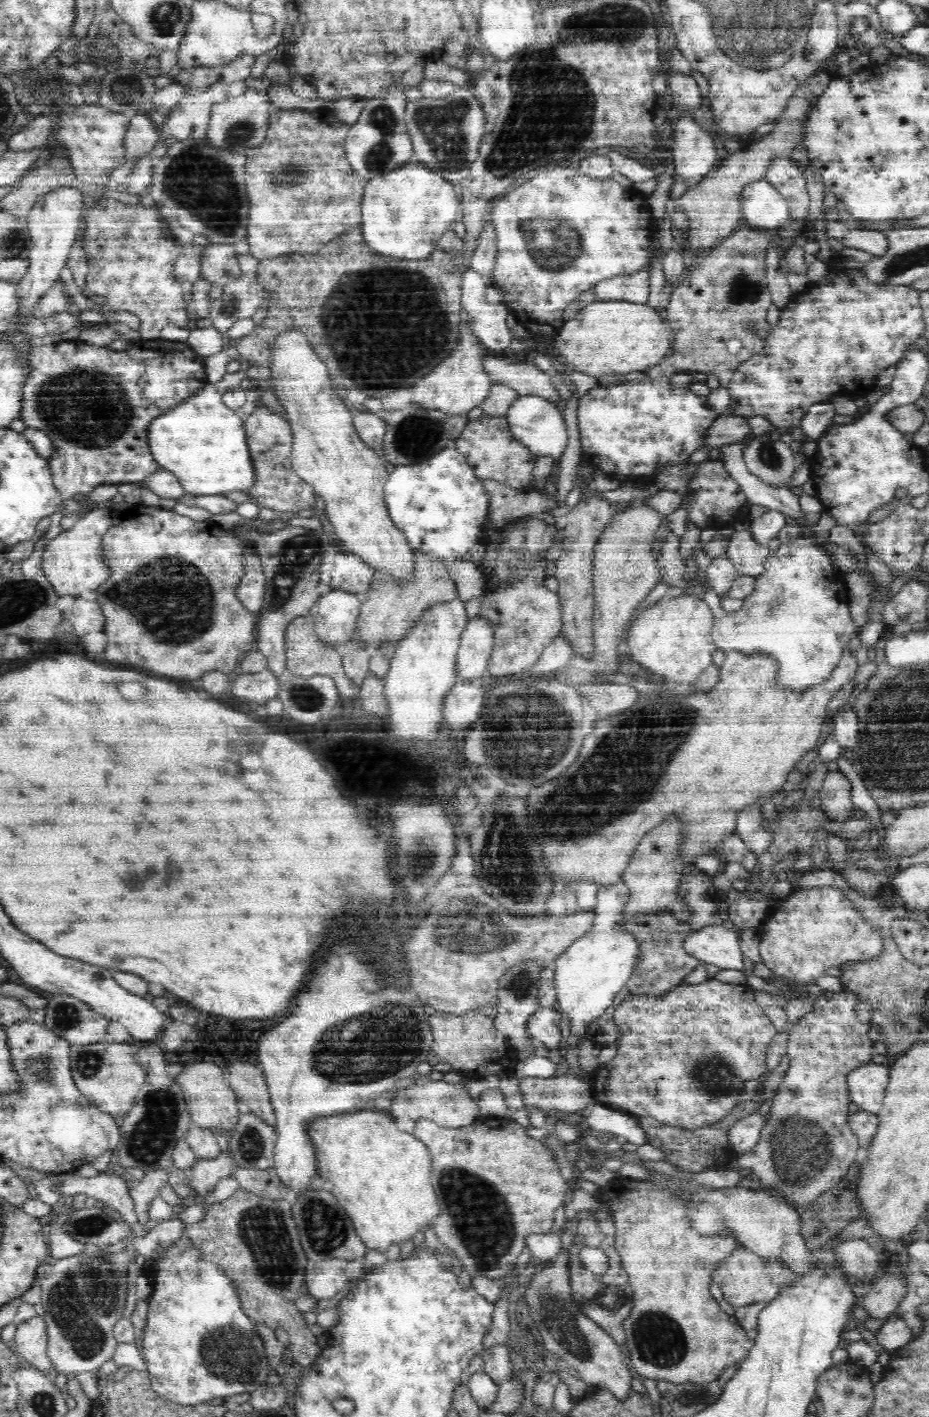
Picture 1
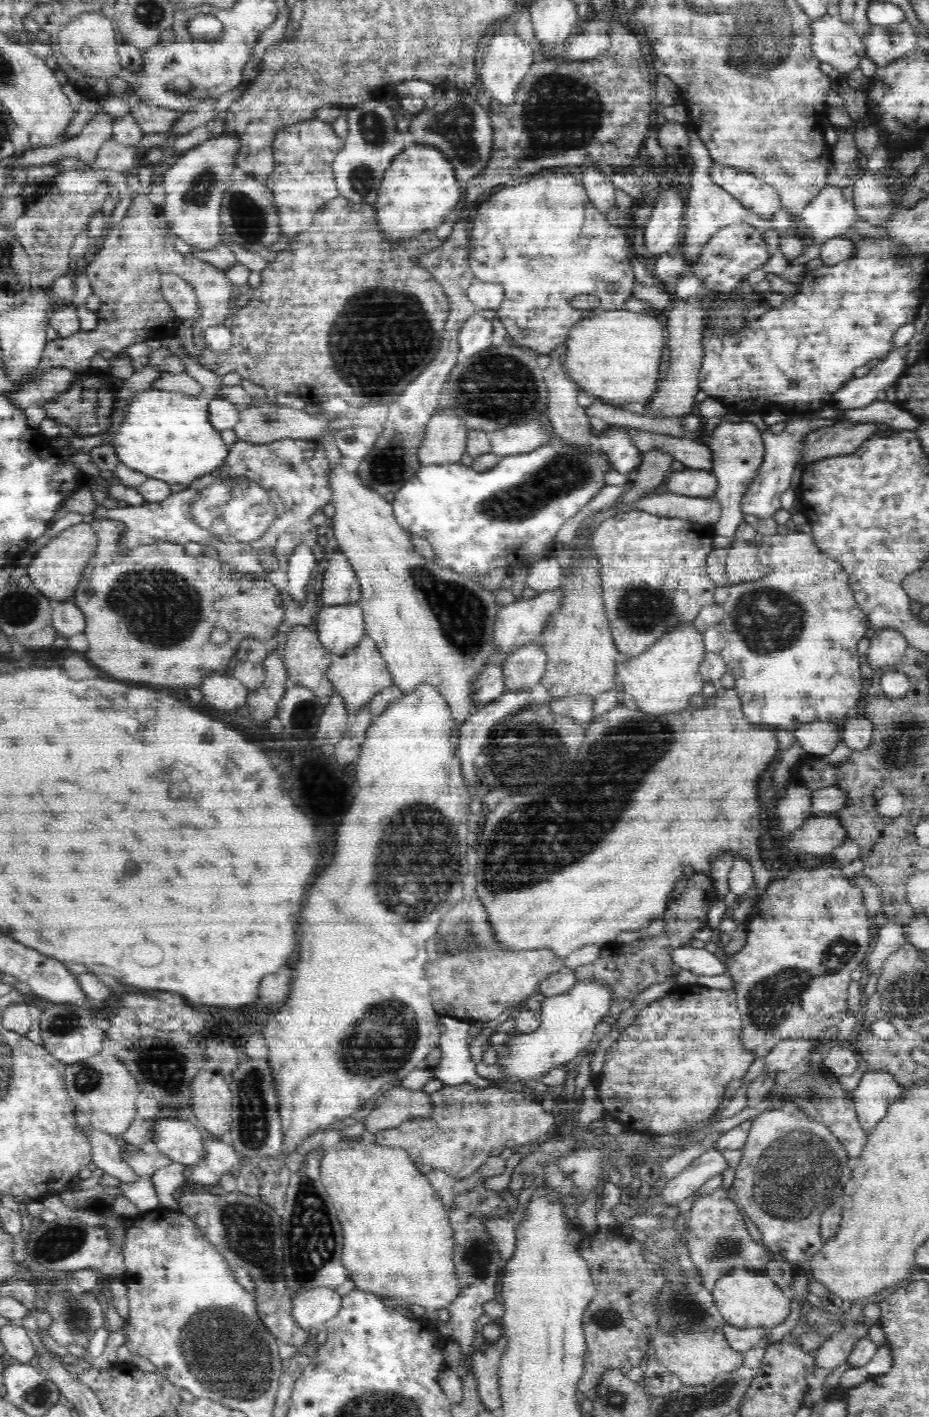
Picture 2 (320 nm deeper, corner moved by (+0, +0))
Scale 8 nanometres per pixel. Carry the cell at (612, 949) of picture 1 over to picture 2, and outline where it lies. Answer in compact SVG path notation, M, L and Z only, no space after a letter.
M577 980L567 992L541 999L541 1021L531 1033L521 1033L511 1038L506 1050L498 1055L497 1063L510 1080L520 1084L536 1084L550 1070L574 1060L595 1043L597 1024L609 1011L612 993L602 983Z

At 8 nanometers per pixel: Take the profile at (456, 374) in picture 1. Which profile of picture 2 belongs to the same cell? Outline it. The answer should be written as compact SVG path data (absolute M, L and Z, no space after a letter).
M436 409L428 421L423 441L417 450L421 466L460 461L467 447L467 428L456 409L440 413Z

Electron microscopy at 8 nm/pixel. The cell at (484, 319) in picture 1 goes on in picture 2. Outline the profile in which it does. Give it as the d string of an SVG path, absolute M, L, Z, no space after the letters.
M472 314L462 325L458 345L467 356L478 354L492 346L492 323L490 319Z

